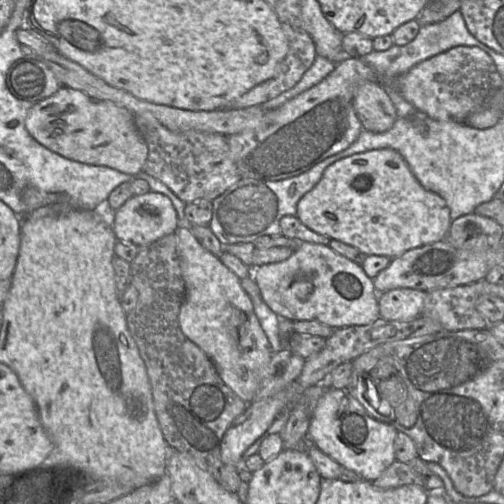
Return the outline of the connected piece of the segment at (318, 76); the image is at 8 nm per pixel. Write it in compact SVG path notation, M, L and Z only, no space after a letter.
M317 55L311 67L294 87L281 93L276 98L264 102L260 105L261 108L264 111L275 109L302 92L312 88L326 78L334 70L335 65L329 59Z

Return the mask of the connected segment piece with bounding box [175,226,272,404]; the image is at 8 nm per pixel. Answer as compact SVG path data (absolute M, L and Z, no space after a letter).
M179 226L175 233L186 288L178 315L180 329L211 359L223 382L249 404L272 356L252 300L241 286L241 279L205 249L190 230Z

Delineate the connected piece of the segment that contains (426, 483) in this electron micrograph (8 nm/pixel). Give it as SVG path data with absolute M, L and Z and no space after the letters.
M416 457L409 462L394 461L373 485L381 489L397 488L404 485L417 485L427 492L443 493L444 483L430 471L425 461Z

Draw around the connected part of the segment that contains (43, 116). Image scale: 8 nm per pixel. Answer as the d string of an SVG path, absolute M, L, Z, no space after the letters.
M61 86L50 97L35 103L27 113L25 127L38 143L64 158L88 165L106 166L132 176L143 171L148 157L147 143L136 128L134 115L130 111L111 101L94 100L84 92L67 86Z

